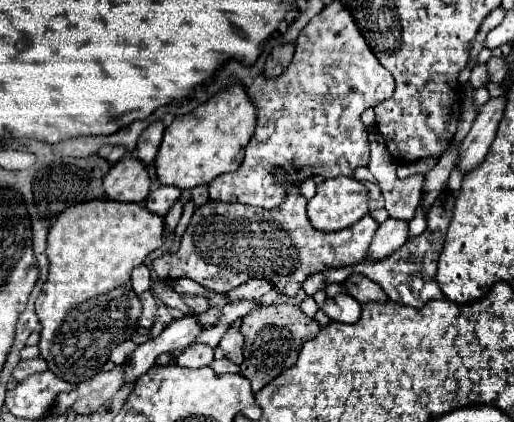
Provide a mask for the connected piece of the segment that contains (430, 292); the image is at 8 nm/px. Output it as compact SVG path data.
M441 195L435 205L431 207L429 215L427 215L427 229L407 241L401 249L397 249L397 253L385 257L383 261L363 261L359 265L353 265L353 267L341 267L341 269L327 269L323 273L317 273L317 275L309 275L307 281L303 283L303 291L305 295L313 297L317 291L323 291L327 285L331 283L341 283L345 281L351 273L361 273L365 277L369 277L371 281L379 283L381 289L389 295L391 301L399 303L399 305L409 305L409 307L415 307L415 309L421 309L425 303L429 303L431 299L441 299L443 293L435 281L435 273L437 273L437 261L439 261L439 255L441 255L441 249L443 249L443 241L445 241L445 235L447 235L447 227L449 227L449 211L447 211L447 205L445 205L445 195Z

